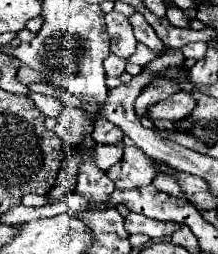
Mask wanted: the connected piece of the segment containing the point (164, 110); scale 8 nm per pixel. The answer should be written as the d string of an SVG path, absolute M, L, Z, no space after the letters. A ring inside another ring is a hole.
M177 92L169 96L165 102L153 104L149 108L149 118L165 118L165 120L183 120L193 112L193 106L197 106L197 100L191 98L187 92Z

